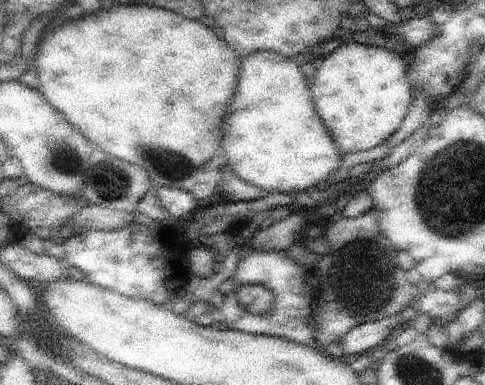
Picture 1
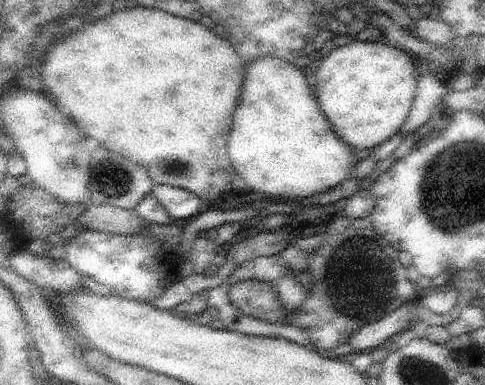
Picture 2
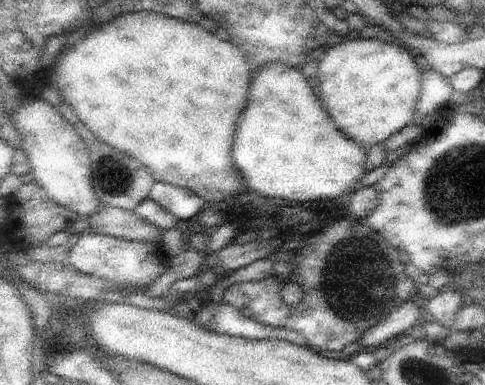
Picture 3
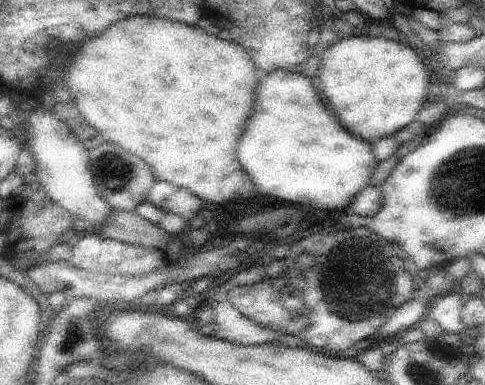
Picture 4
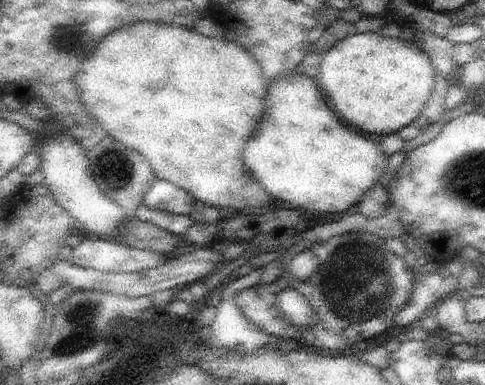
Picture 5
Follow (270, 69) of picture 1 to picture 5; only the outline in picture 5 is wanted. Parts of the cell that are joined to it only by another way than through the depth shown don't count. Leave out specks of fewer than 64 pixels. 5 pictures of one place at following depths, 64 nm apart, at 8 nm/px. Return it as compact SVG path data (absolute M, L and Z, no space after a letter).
M295 72L293 76L279 78L269 84L263 116L265 118L263 124L259 124L259 132L243 152L243 162L259 184L273 196L273 200L287 202L293 206L293 210L303 208L319 214L343 214L351 206L359 204L359 200L363 200L363 196L379 184L379 178L387 170L389 156L381 152L381 144L375 144L373 140L363 138L359 132L349 130L325 98L321 84L307 76L299 76Z

